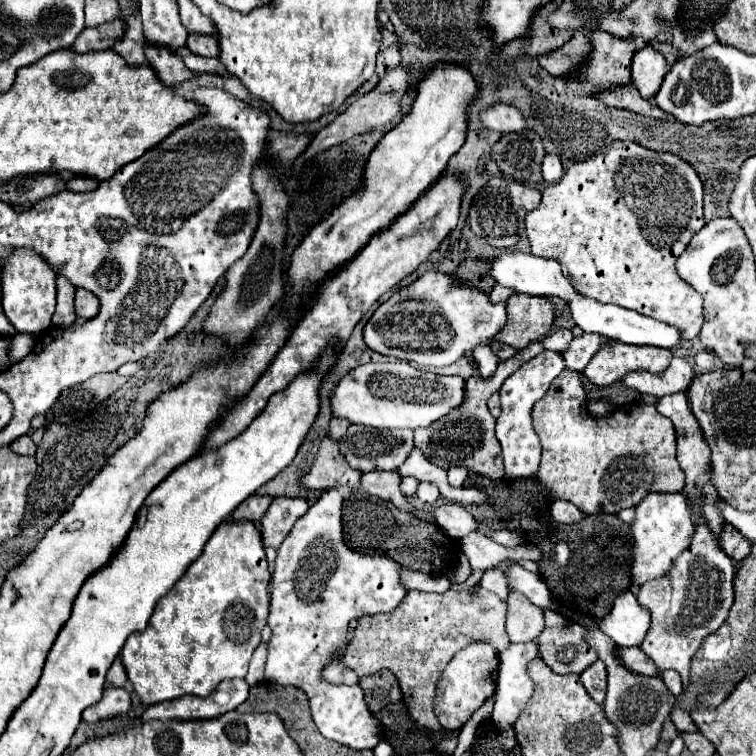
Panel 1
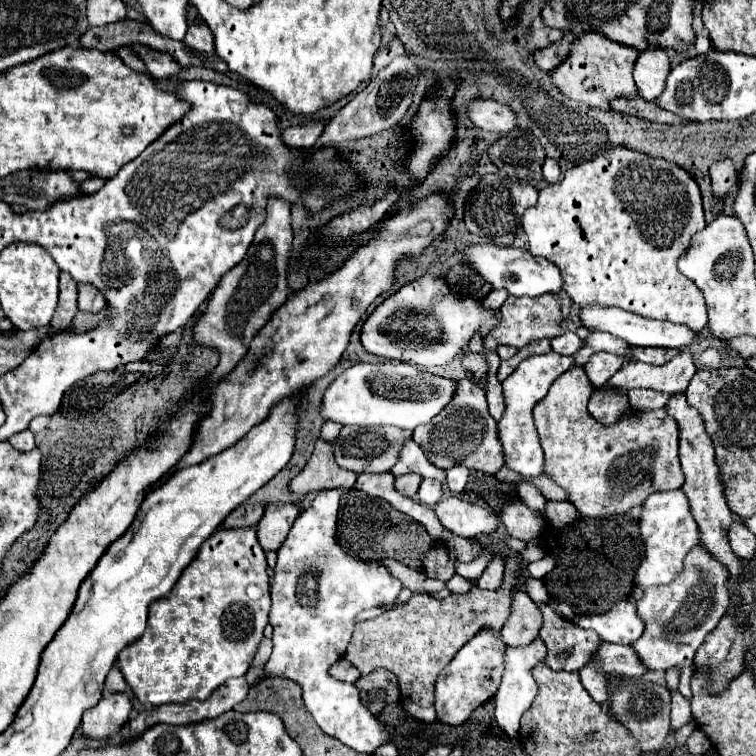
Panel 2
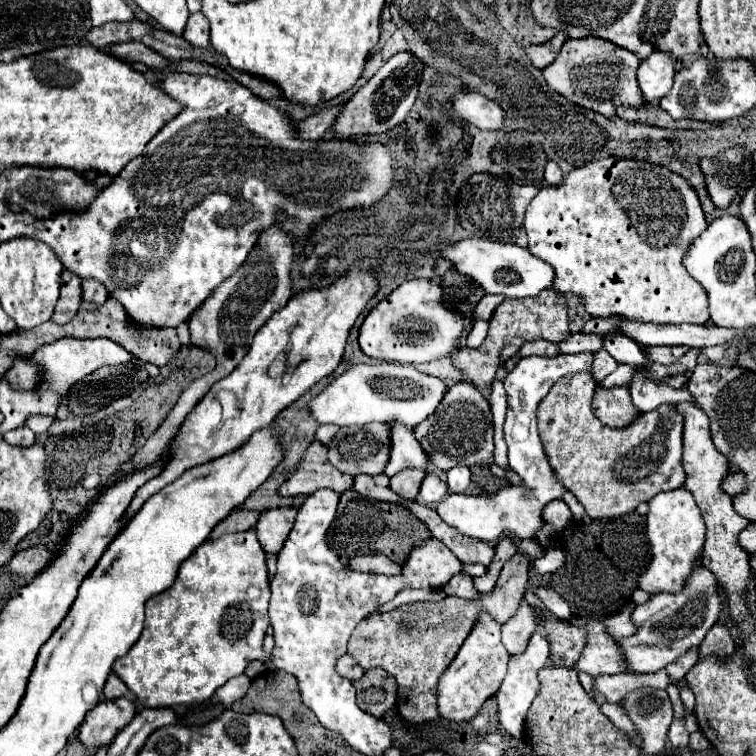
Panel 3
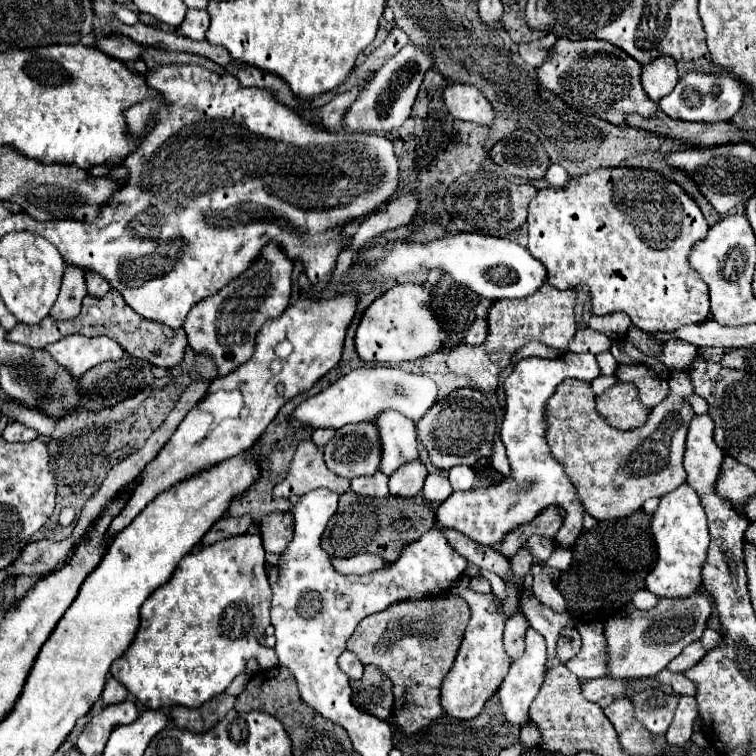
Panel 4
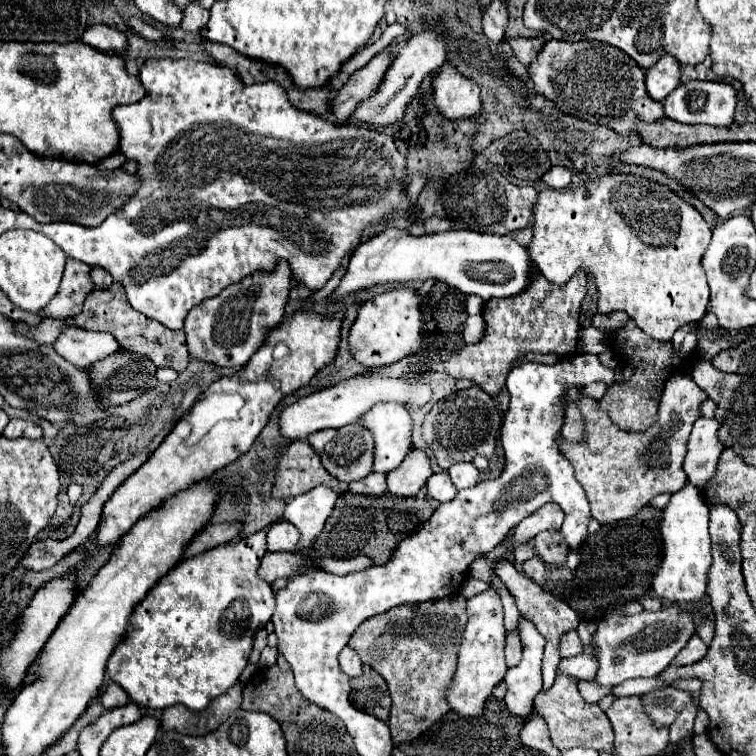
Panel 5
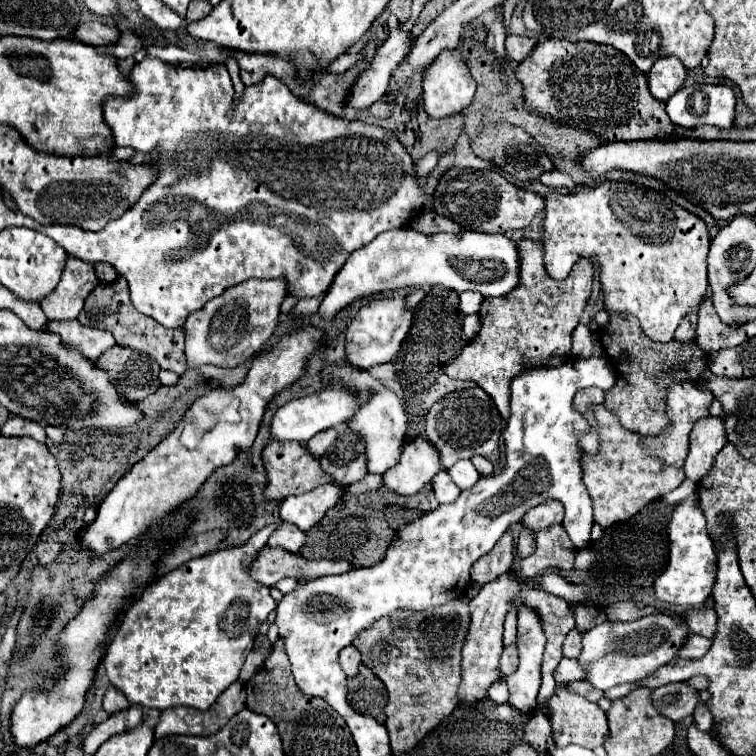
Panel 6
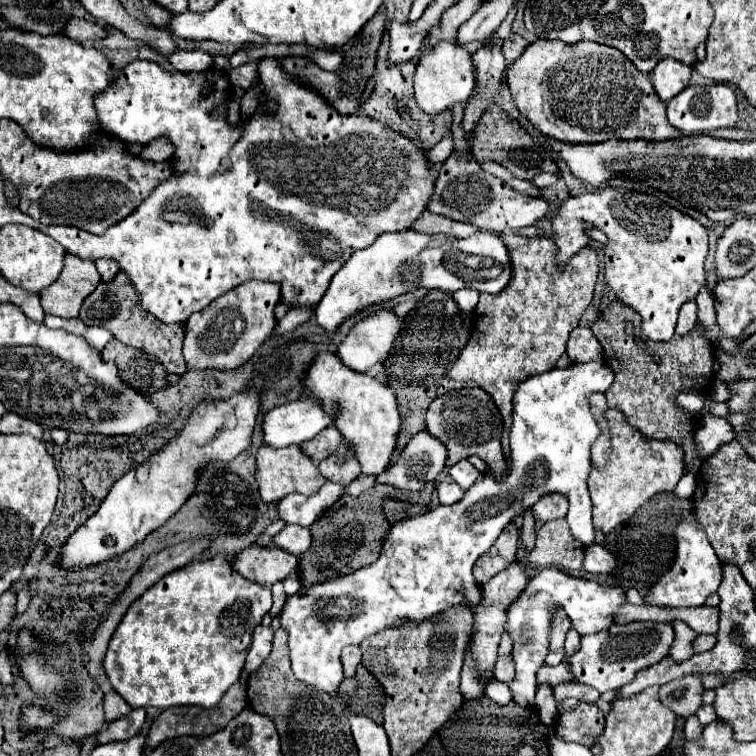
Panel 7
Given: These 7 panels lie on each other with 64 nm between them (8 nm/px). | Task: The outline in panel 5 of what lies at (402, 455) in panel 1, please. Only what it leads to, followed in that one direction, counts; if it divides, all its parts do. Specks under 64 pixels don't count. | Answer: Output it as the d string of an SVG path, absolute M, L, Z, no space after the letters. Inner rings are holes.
M360 424L340 428L336 438L320 454L324 468L342 482L364 480L372 472L374 440Z

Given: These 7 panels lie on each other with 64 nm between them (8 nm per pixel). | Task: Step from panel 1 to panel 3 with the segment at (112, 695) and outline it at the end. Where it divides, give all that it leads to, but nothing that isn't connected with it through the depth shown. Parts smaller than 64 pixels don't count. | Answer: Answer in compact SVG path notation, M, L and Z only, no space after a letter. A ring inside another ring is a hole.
M128 698L102 700L86 714L80 726L82 746L88 748L90 752L108 746L116 736L116 732L122 730L134 716L136 716L134 704Z

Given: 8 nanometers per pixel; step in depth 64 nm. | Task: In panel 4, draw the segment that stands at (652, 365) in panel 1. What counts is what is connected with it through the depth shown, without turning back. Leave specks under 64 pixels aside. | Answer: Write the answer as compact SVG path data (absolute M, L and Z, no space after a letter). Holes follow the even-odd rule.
M670 340L664 344L664 352L660 354L660 362L670 370L681 371L688 368L696 360L698 348L688 344L686 340ZM602 352L602 354L598 354L596 360L598 360L598 364L600 364L604 376L610 376L610 374L616 372L616 358L610 356L610 352Z

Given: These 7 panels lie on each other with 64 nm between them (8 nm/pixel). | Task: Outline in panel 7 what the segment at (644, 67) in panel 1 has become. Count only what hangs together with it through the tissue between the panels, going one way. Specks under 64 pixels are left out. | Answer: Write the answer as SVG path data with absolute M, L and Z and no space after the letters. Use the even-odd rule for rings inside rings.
M666 58L652 70L650 80L652 80L654 90L660 96L660 100L668 102L678 92L682 92L686 86L690 86L690 76L692 76L690 66L680 64L678 60Z

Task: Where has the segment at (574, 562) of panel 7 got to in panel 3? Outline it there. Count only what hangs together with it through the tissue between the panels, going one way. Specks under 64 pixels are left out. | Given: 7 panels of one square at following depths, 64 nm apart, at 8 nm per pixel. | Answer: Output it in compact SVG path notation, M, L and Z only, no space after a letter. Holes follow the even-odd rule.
M528 538L528 540L520 540L518 544L518 552L526 552L532 560L534 558L542 558L546 554L546 550L542 548L542 544L536 538Z

